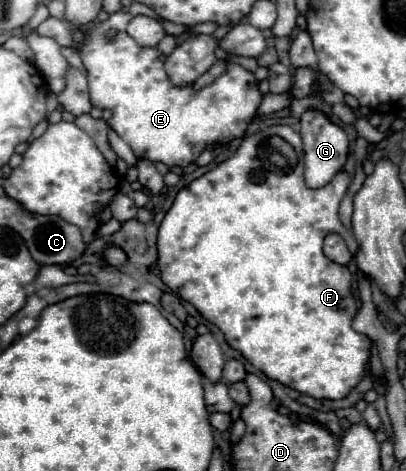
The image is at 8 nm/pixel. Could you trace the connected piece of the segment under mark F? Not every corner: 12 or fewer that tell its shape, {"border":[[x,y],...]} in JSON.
{"border":[[257,142],[177,194],[161,280],[267,378],[345,398],[351,176],[311,190]]}

